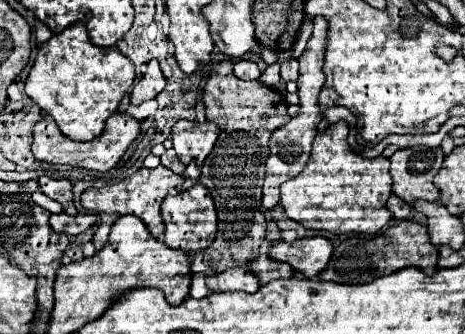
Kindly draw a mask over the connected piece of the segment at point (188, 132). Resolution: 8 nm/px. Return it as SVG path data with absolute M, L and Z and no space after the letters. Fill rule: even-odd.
M178 120L172 130L172 142L178 158L184 164L190 164L192 160L202 166L206 156L212 152L214 142L220 134L220 128L214 122L190 122L190 120Z

